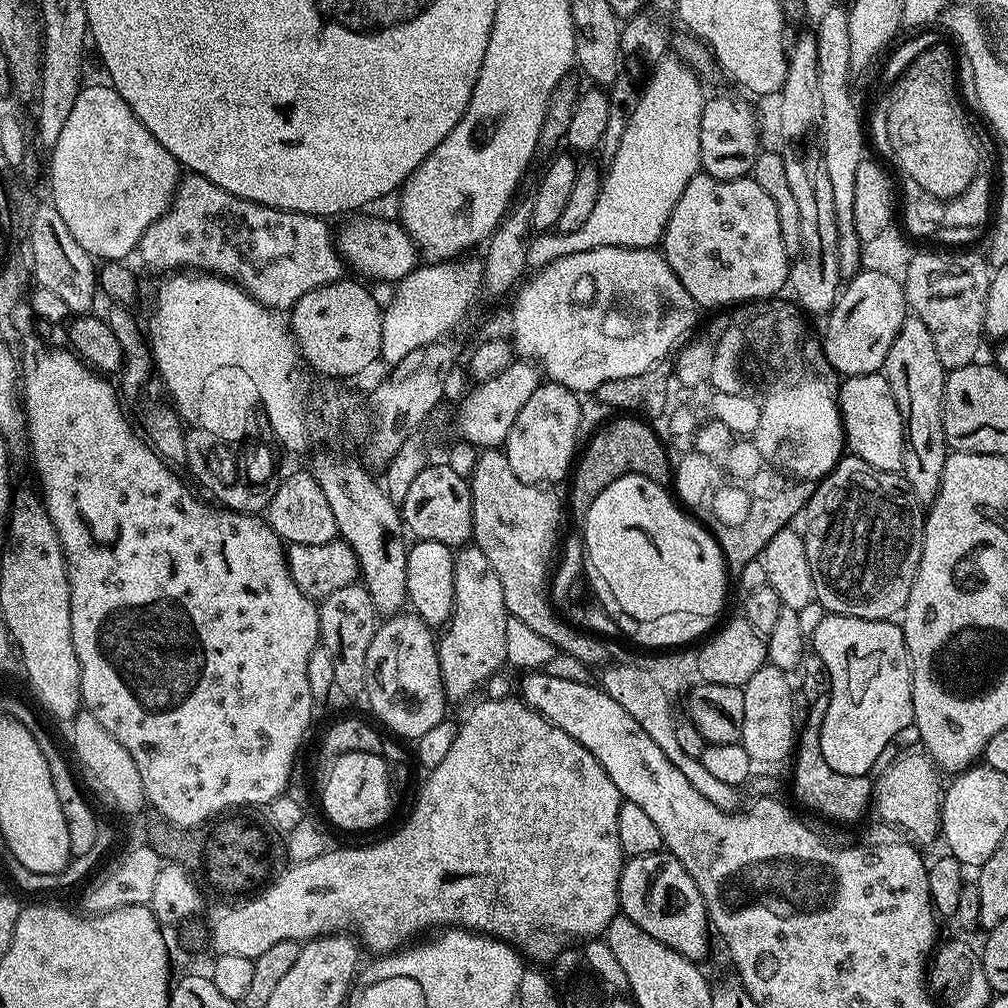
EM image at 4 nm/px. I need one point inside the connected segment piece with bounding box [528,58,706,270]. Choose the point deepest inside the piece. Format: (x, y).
(660, 152)

